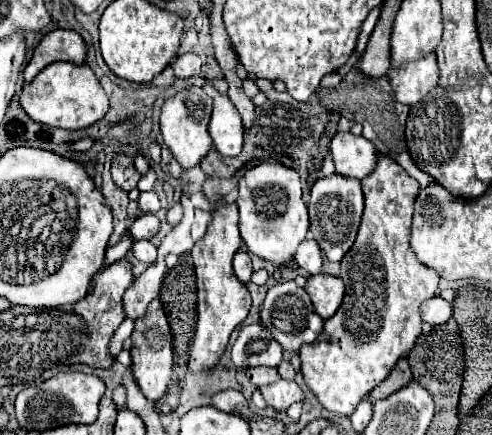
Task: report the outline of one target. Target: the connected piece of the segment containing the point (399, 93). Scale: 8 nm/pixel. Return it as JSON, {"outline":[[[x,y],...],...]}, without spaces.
{"outline":[[[430,53],[428,57],[416,63],[406,63],[400,69],[390,67],[388,79],[398,101],[412,107],[414,103],[420,103],[434,87],[438,87],[436,55]]]}

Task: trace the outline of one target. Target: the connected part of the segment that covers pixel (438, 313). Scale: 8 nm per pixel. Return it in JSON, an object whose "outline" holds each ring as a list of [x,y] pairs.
{"outline":[[[432,297],[432,299],[426,299],[422,305],[420,305],[420,313],[422,313],[422,319],[430,325],[440,325],[440,323],[446,323],[450,317],[452,317],[452,305],[448,301],[444,301],[442,297]]]}

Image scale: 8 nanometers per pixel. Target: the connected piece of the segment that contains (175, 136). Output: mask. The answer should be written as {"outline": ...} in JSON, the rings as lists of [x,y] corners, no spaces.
{"outline":[[[186,87],[184,91],[176,93],[174,97],[166,99],[160,113],[160,131],[164,145],[174,153],[176,161],[190,169],[200,163],[200,159],[210,151],[212,139],[208,135],[208,121],[212,115],[212,99],[208,93],[204,93],[202,87]]]}

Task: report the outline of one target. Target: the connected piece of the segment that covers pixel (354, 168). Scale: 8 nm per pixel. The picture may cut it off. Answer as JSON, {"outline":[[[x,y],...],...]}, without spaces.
{"outline":[[[336,133],[330,143],[330,153],[334,157],[336,173],[350,179],[364,179],[374,171],[378,159],[376,147],[364,139],[348,133]]]}

